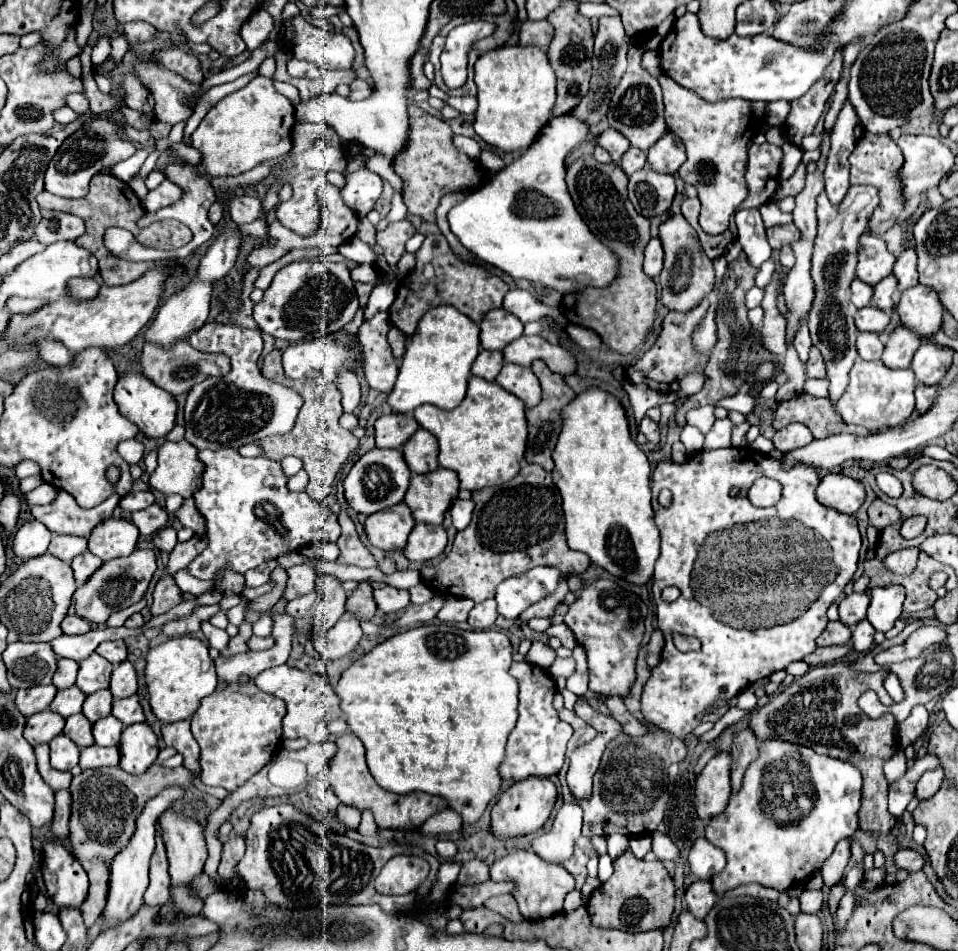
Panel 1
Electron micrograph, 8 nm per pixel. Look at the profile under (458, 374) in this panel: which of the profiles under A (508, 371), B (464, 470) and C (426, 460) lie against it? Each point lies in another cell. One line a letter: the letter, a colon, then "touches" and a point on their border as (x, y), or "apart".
A: apart
B: touches (441, 407)
C: apart

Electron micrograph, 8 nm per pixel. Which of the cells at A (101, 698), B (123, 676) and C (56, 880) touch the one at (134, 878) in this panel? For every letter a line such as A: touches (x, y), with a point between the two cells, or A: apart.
A: apart
B: apart
C: apart

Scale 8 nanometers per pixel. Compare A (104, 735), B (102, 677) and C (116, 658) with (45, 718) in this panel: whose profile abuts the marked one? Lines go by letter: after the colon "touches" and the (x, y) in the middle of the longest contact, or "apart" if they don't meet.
A: apart
B: apart
C: apart

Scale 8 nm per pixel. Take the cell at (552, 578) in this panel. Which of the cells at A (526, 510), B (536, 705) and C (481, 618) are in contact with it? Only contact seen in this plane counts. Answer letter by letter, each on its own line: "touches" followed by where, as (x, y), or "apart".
A: touches (525, 573)
B: apart
C: touches (496, 605)

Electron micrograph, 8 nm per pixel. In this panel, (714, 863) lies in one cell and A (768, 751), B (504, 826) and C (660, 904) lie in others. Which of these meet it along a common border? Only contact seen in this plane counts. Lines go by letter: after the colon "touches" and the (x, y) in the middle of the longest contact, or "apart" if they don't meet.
A: touches (722, 851)
B: apart
C: apart

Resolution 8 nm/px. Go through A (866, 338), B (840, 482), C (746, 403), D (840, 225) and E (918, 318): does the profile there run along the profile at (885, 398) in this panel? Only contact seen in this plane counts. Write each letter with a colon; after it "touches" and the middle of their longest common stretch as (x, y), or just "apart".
A: touches (869, 360)
B: apart
C: apart
D: touches (849, 379)
E: apart

